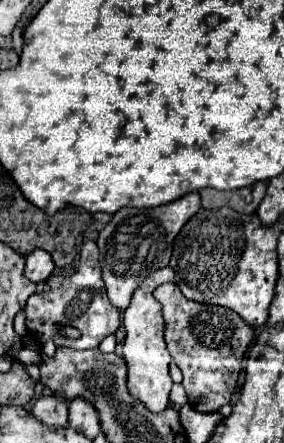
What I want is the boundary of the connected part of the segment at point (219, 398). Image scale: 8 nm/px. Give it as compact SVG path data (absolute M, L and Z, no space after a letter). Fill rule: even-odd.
M175 283L159 285L153 295L163 305L163 317L167 325L165 329L167 349L175 365L183 373L183 387L187 391L189 405L201 413L219 411L223 405L231 401L237 377L235 375L221 377L221 367L217 367L217 361L239 355L237 351L239 347L233 347L231 343L253 343L255 335L253 327L227 307L185 299Z

